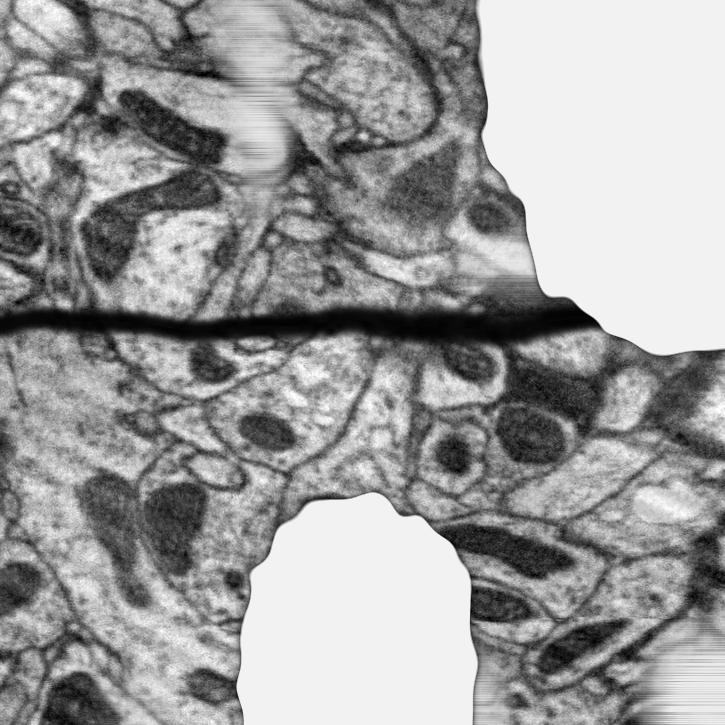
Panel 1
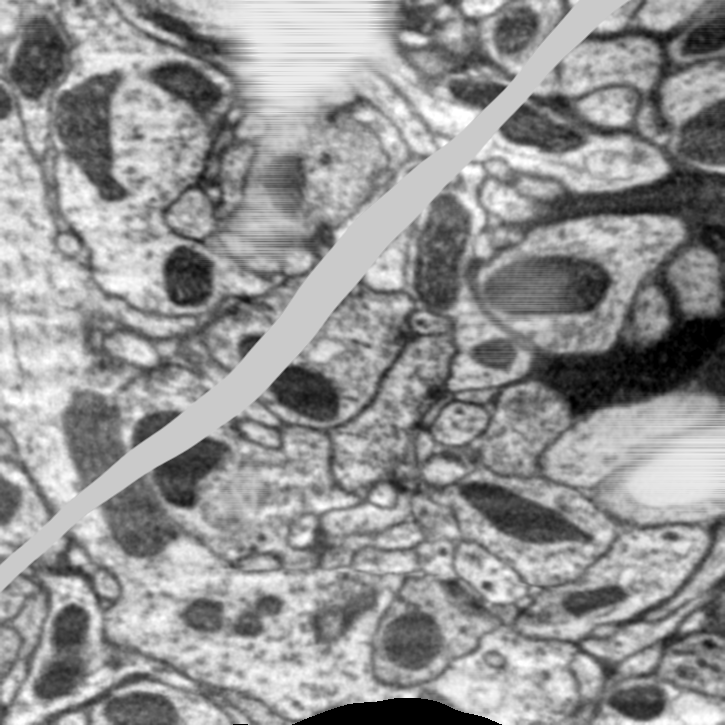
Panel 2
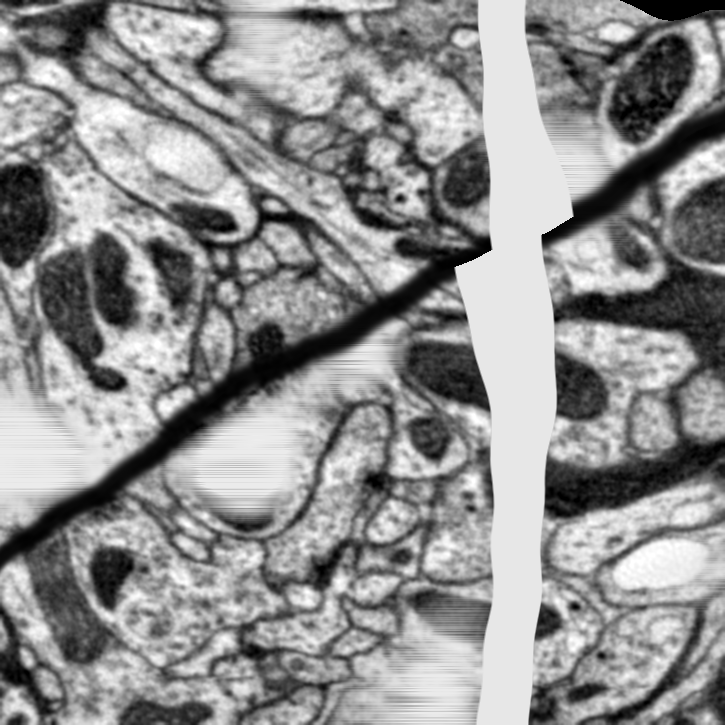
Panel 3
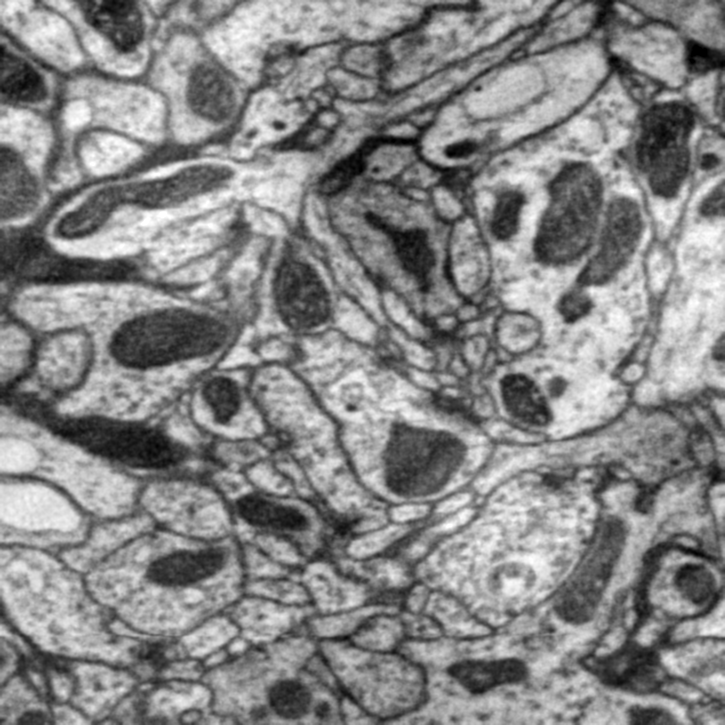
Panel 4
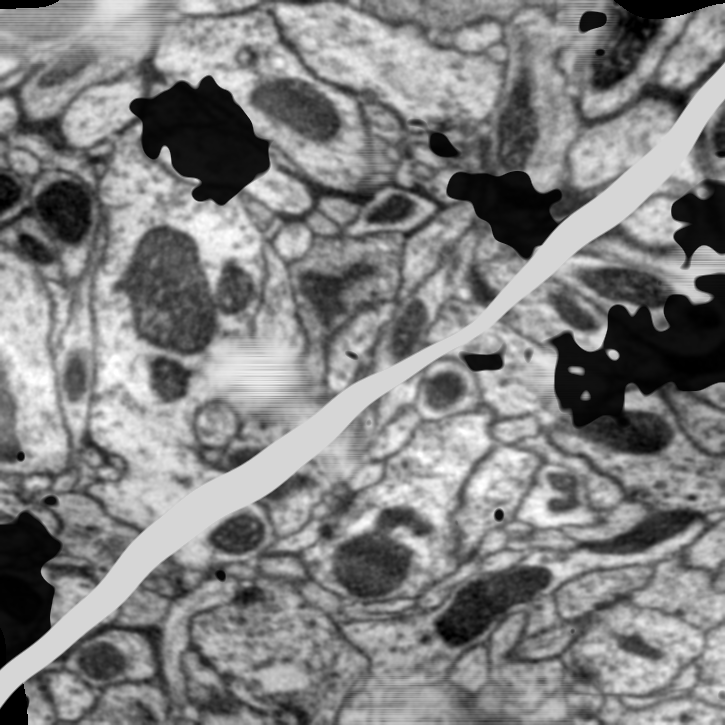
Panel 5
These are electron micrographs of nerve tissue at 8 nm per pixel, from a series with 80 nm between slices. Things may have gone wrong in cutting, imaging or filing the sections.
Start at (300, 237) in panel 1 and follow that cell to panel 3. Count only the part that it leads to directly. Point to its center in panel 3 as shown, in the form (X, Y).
(255, 256)

